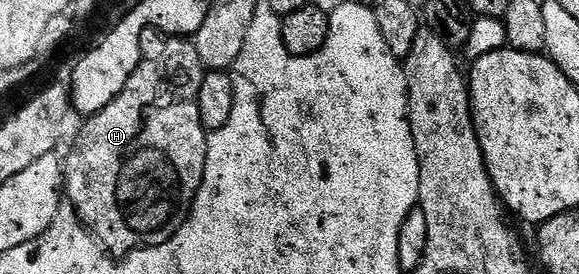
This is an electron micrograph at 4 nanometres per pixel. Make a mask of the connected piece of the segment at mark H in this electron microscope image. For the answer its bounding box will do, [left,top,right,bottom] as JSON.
[65,37,209,257]

